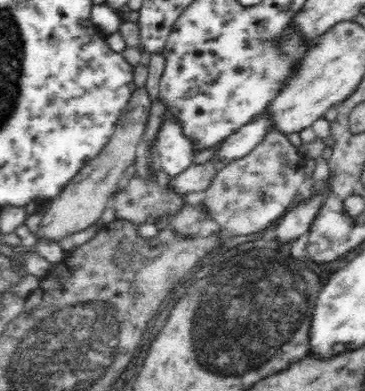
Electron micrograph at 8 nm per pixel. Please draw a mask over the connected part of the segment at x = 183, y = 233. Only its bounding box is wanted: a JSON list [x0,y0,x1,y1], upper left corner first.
[171,204,216,237]

